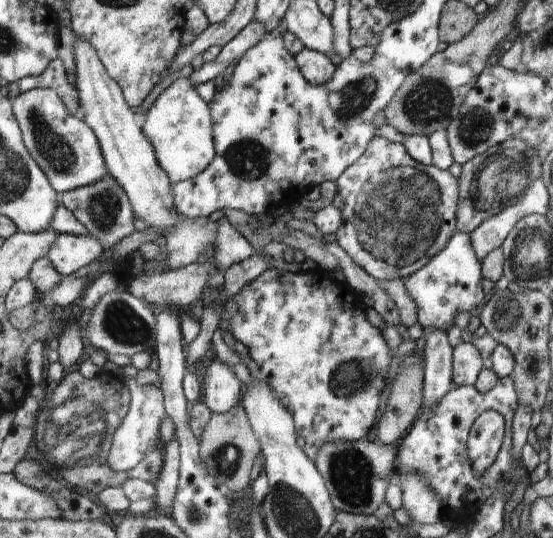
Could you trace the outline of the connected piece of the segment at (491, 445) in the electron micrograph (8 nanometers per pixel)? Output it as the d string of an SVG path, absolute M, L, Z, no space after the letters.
M485 410L472 423L466 448L473 473L481 475L496 460L504 438L504 419L495 410Z

